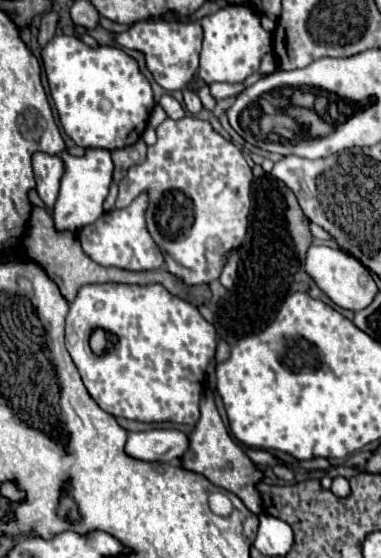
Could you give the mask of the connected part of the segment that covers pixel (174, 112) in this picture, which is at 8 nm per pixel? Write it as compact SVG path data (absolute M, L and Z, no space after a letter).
M166 94L162 100L160 100L160 106L166 110L166 114L172 118L172 120L180 120L180 118L184 118L184 108L182 108L182 104L174 98L174 96L170 96L170 94Z

